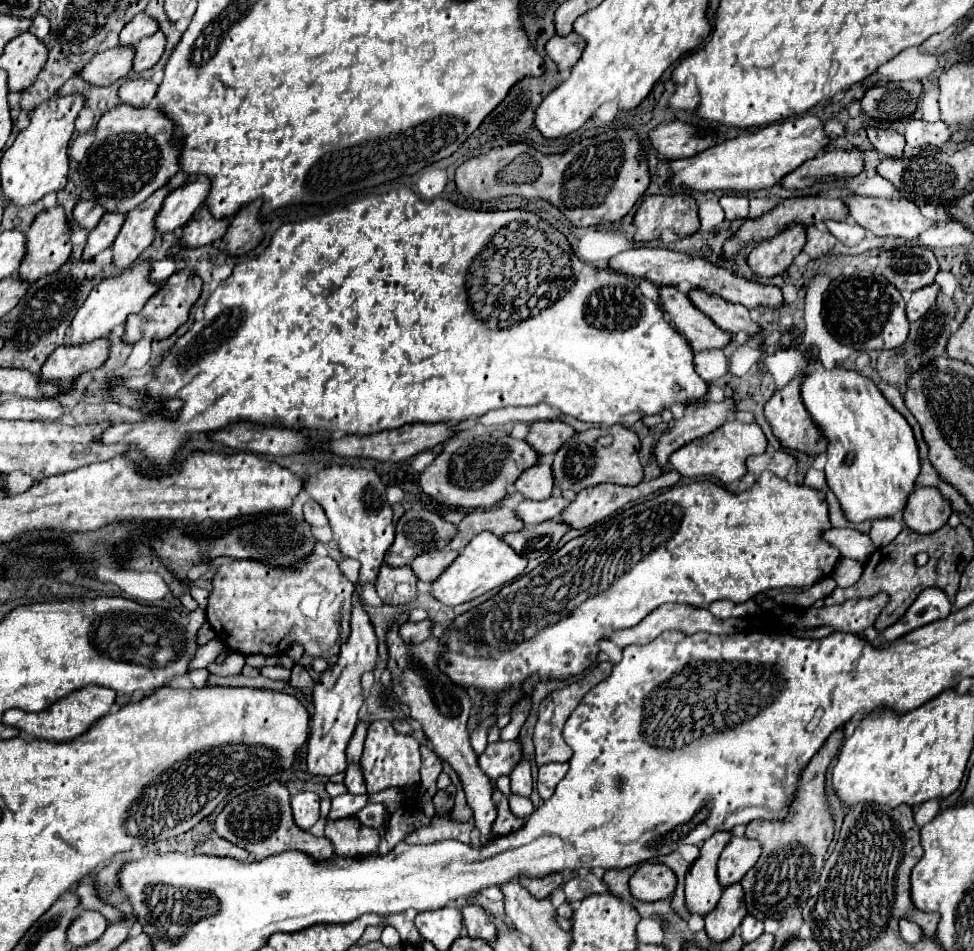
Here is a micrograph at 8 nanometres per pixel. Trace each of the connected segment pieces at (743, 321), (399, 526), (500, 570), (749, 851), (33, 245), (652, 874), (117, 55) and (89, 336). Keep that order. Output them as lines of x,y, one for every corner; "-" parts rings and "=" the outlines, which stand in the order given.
690,289
688,299
706,317
710,317
720,329
724,329
728,333
744,331
746,335
754,335
760,331
760,327
752,321
750,311
744,305
732,305
732,303
720,299
718,295
704,291
704,289
=
406,511
396,523
396,539
386,551
390,567
410,565
424,551
444,549
456,535
456,527
432,511
=
484,531
480,535
476,535
462,551
460,555
452,561
452,565
436,579
432,581
432,589
430,595
434,599
438,599
444,605
460,605
466,601
472,601
496,587
502,587
506,583
512,583
514,579
518,579
522,575
522,571
526,569
526,559
522,559
520,555
516,555
512,551
512,547
508,547
500,537
=
734,837
724,847
718,861
718,879
722,887
728,887
736,881
742,881
744,873
748,873
760,857
760,843
748,837
=
60,205
36,215
30,231
26,233
26,249
28,251
26,251
26,257
24,257
22,265
20,265
20,275
34,283
42,275
56,271
70,257
70,251
72,251
70,235
72,235
72,229
70,229
68,217
66,217
66,213
64,213
64,209
=
644,863
630,879
630,891
640,901
660,901
676,889
676,875
662,863
=
116,45
114,49
98,53
84,69
82,77
92,85
110,85
132,71
134,47
=
140,261
134,267
128,267
126,271
122,271
116,277
108,277
104,279
84,301
84,305
78,309
74,321
72,321
72,339
66,341
66,345
82,345
82,343
90,343
92,339
100,339
100,337
108,337
110,331
120,325
126,323
126,317
130,313
138,313
144,303
162,287
162,283
154,283
150,281
150,263

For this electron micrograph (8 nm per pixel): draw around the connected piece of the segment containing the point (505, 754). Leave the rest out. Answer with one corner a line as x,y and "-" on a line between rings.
498,741
488,743
486,751
478,757
478,763
480,769
494,781
500,775
510,775
520,757
522,757
520,741

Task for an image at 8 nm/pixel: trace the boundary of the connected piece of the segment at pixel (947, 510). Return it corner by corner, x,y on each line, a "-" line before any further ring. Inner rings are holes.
936,487
916,489
904,507
904,523
916,533
932,533
946,525
952,513
950,503
940,495

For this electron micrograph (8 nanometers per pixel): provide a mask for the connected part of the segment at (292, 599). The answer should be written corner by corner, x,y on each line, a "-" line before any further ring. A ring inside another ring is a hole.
312,555
308,559
308,563
304,563
304,567
296,567
296,571
274,569
274,567
262,565
258,561
242,559
242,561
230,563
230,565
222,565
218,569
212,585
214,585
214,591
210,593
208,607
206,607
208,623
212,625
216,637
220,637
224,645
232,647
238,653
282,655
282,653
274,653
274,651
284,651
292,643
300,643
300,645
304,645
306,655
330,659
340,653
340,645
348,639
348,631
350,631
348,623
350,623
350,611
352,611
354,585
342,575
342,571
338,569
338,563
330,557
-
310,597
320,597
314,617
304,615
300,609
300,603
310,603

